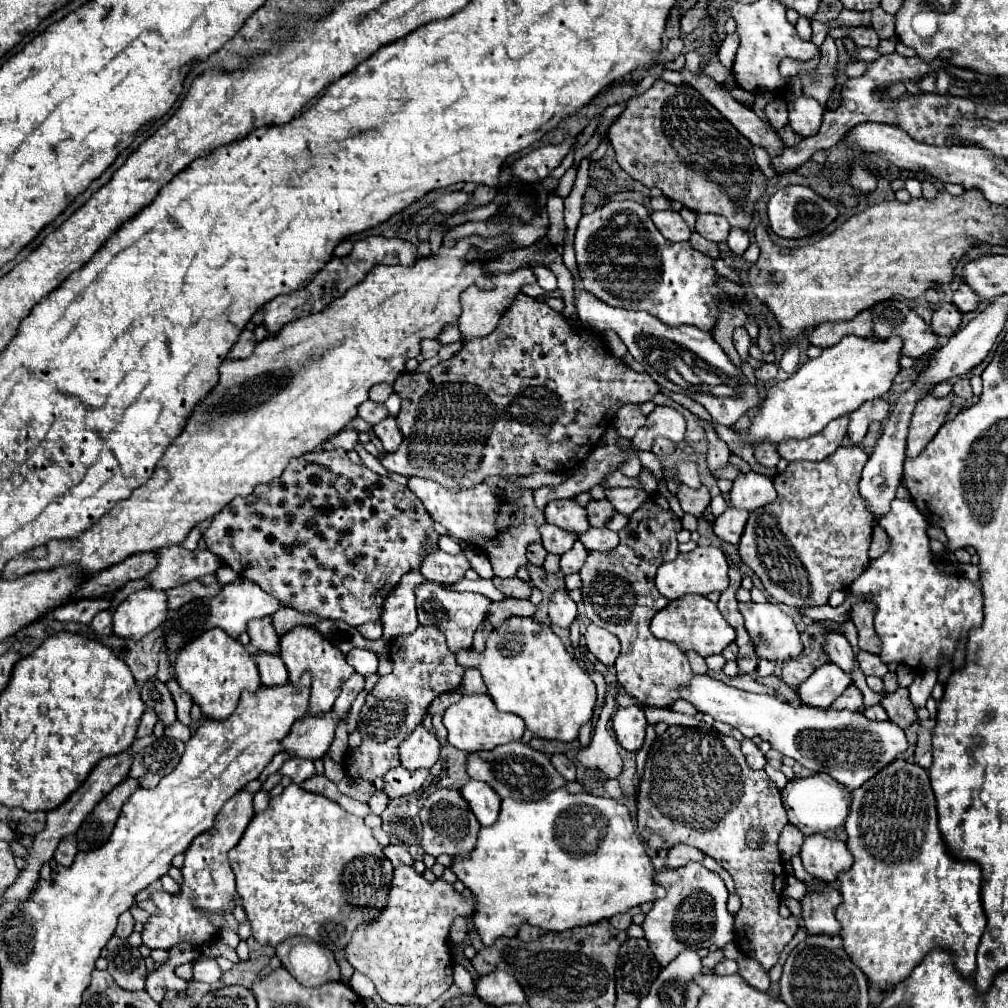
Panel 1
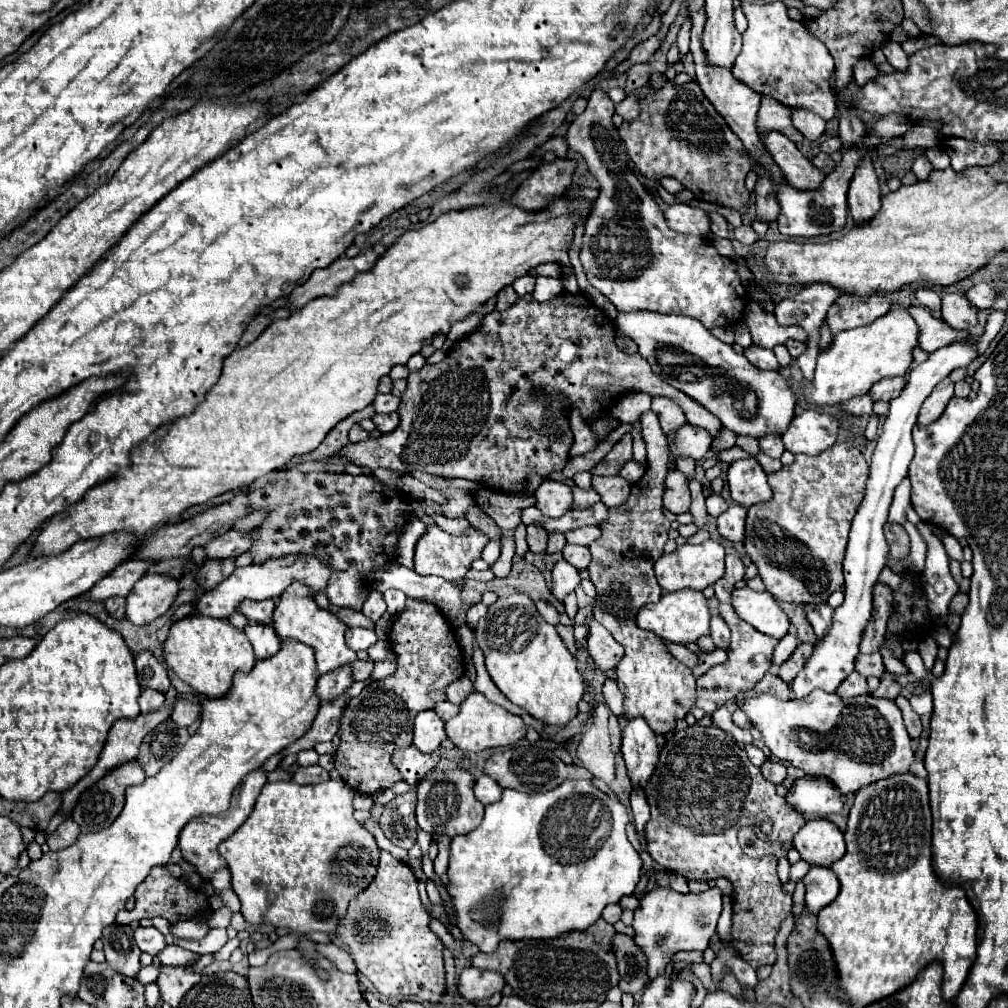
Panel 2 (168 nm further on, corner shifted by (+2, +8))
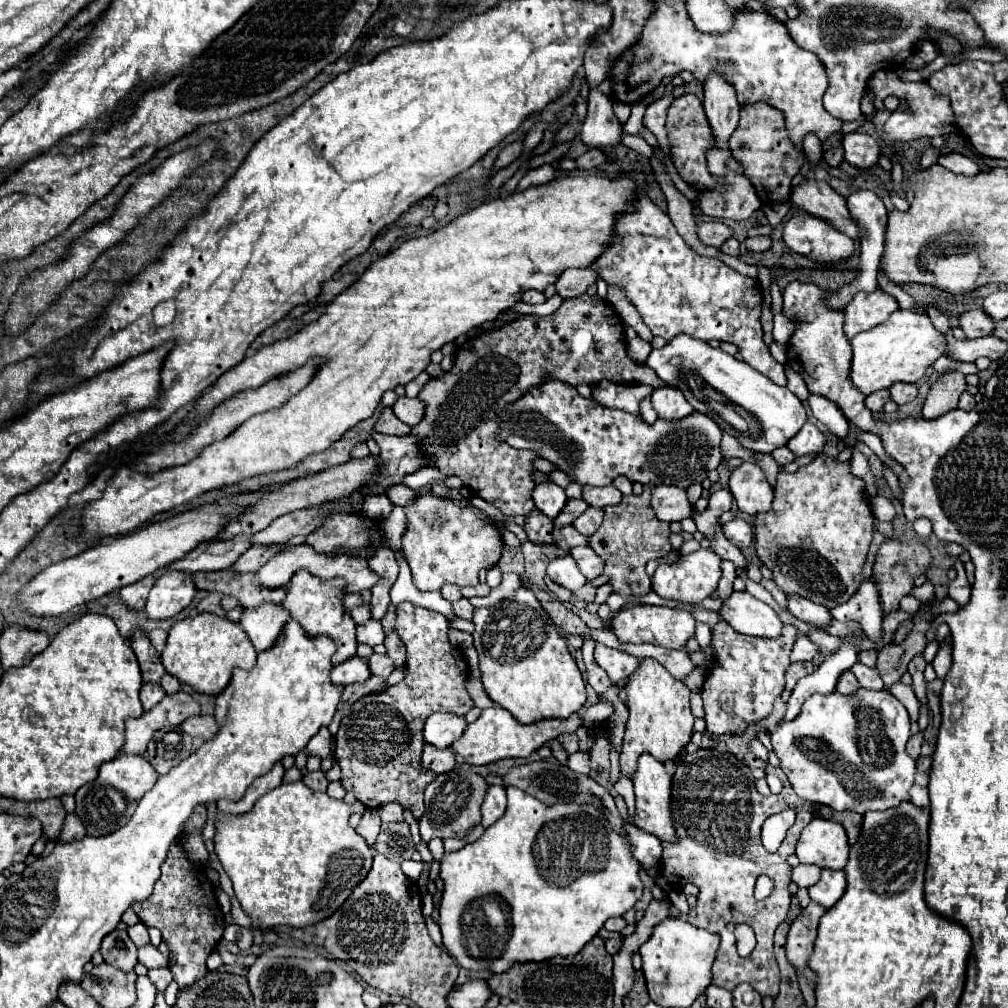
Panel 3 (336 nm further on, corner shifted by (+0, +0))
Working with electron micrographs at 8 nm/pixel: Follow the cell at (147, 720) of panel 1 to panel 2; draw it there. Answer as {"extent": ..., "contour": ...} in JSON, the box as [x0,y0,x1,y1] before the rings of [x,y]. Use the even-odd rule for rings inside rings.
{"extent":[139,689,165,713],"contour":[[[143,689],[141,697],[139,697],[139,705],[141,705],[141,713],[147,713],[147,711],[153,711],[153,709],[159,709],[165,701],[165,695],[161,691],[155,691],[155,689]]]}

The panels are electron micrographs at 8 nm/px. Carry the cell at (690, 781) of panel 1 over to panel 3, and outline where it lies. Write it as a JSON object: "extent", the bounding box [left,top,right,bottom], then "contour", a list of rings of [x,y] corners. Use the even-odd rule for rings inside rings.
{"extent":[661,747,813,995],"contour":[[[713,747],[713,749],[695,751],[695,753],[685,753],[677,761],[677,771],[675,771],[673,783],[671,783],[671,817],[673,817],[677,841],[675,843],[663,841],[661,875],[675,887],[693,883],[699,889],[697,907],[693,907],[687,913],[687,919],[695,927],[715,931],[721,937],[717,957],[713,963],[713,985],[717,985],[717,987],[733,991],[739,983],[749,983],[761,995],[777,995],[779,993],[779,967],[777,967],[777,961],[773,955],[773,933],[787,917],[787,911],[791,905],[791,891],[789,891],[791,865],[787,863],[787,859],[789,859],[789,855],[795,853],[795,843],[797,843],[801,831],[813,819],[813,815],[809,811],[799,811],[793,827],[787,831],[787,837],[779,847],[779,851],[769,853],[761,845],[761,837],[759,837],[761,825],[769,815],[779,813],[785,807],[787,807],[787,803],[783,801],[781,795],[769,795],[769,797],[761,795],[755,789],[755,777],[751,773],[751,769],[729,751],[719,751]],[[759,875],[767,875],[775,883],[771,895],[763,901],[755,901],[755,897],[753,897],[753,887],[755,887],[755,881]],[[739,923],[747,923],[749,927],[753,927],[753,931],[757,935],[757,947],[753,949],[753,953],[749,957],[739,957],[737,949],[735,949],[733,929]]]}

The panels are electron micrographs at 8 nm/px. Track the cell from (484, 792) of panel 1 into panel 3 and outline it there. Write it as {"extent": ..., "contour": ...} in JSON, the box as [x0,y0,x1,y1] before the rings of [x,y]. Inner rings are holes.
{"extent":[481,785,507,827],"contour":[[[491,785],[487,789],[481,813],[483,813],[483,827],[493,825],[499,817],[503,817],[507,807],[507,799],[505,799],[505,787],[503,785]]]}

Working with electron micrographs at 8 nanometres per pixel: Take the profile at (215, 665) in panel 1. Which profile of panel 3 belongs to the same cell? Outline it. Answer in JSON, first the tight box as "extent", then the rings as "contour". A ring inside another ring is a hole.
{"extent":[161,613,257,695],"contour":[[[201,613],[177,621],[171,627],[167,647],[161,653],[161,661],[167,673],[193,687],[197,693],[219,695],[229,685],[235,667],[239,669],[255,667],[257,651],[251,647],[249,637],[237,623],[231,623],[225,617],[217,617],[211,613]]]}

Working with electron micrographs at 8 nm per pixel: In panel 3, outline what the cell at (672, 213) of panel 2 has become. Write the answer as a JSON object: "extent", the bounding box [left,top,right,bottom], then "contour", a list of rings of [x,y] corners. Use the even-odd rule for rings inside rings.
{"extent":[697,221,733,247],"contour":[[[701,221],[701,223],[697,223],[697,237],[705,245],[721,247],[725,239],[733,237],[733,231],[719,221]]]}

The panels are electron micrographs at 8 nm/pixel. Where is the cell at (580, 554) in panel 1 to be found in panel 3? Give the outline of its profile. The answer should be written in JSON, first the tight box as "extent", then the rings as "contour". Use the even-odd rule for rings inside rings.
{"extent":[569,545,603,579],"contour":[[[585,545],[585,547],[573,547],[569,551],[569,555],[575,559],[579,571],[587,577],[587,579],[595,579],[597,575],[601,575],[603,571],[603,561],[597,557],[597,553]]]}

